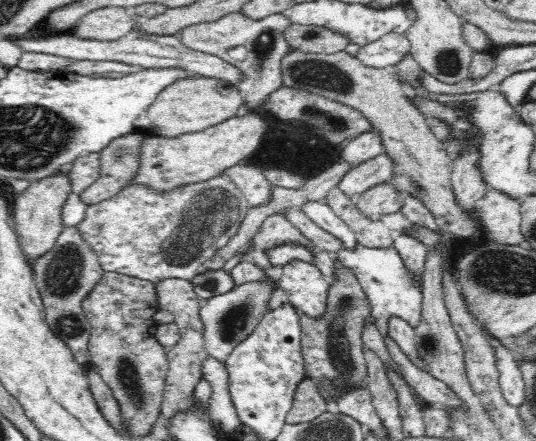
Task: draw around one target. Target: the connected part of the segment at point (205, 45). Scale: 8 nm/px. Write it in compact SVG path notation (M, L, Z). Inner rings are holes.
M242 11L225 14L215 22L193 24L182 30L182 43L192 50L218 56L221 60L240 69L243 80L236 85L251 112L268 115L268 96L284 87L282 80L282 58L291 51L284 32L292 25L284 13L276 13L253 20Z

